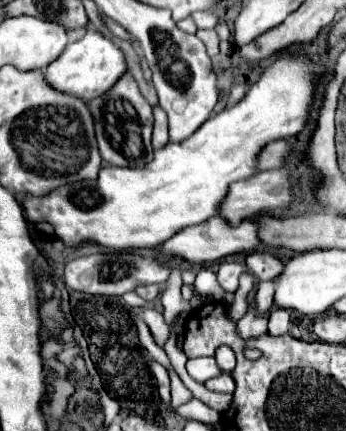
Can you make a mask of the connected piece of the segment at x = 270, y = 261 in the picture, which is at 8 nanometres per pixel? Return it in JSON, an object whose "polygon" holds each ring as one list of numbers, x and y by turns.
{"polygon":[[253,251,245,255,245,265,259,281,269,281,281,273,283,261,267,251]]}

